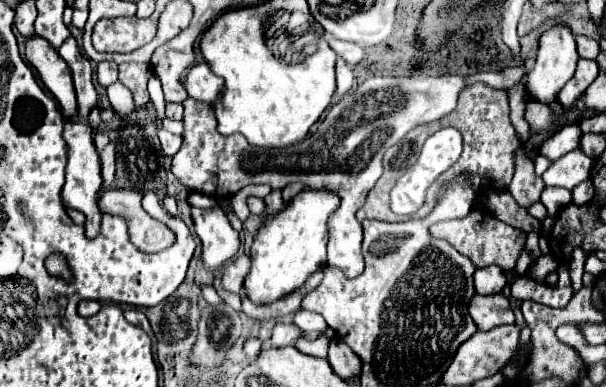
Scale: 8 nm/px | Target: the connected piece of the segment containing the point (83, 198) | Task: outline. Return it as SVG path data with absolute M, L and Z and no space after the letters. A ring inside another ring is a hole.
M72 119L66 121L64 139L68 143L68 165L66 165L66 183L62 187L62 201L66 209L76 209L86 215L86 235L94 239L100 233L100 209L98 209L98 191L102 187L100 175L100 157L92 141L92 129L84 123L74 123Z

